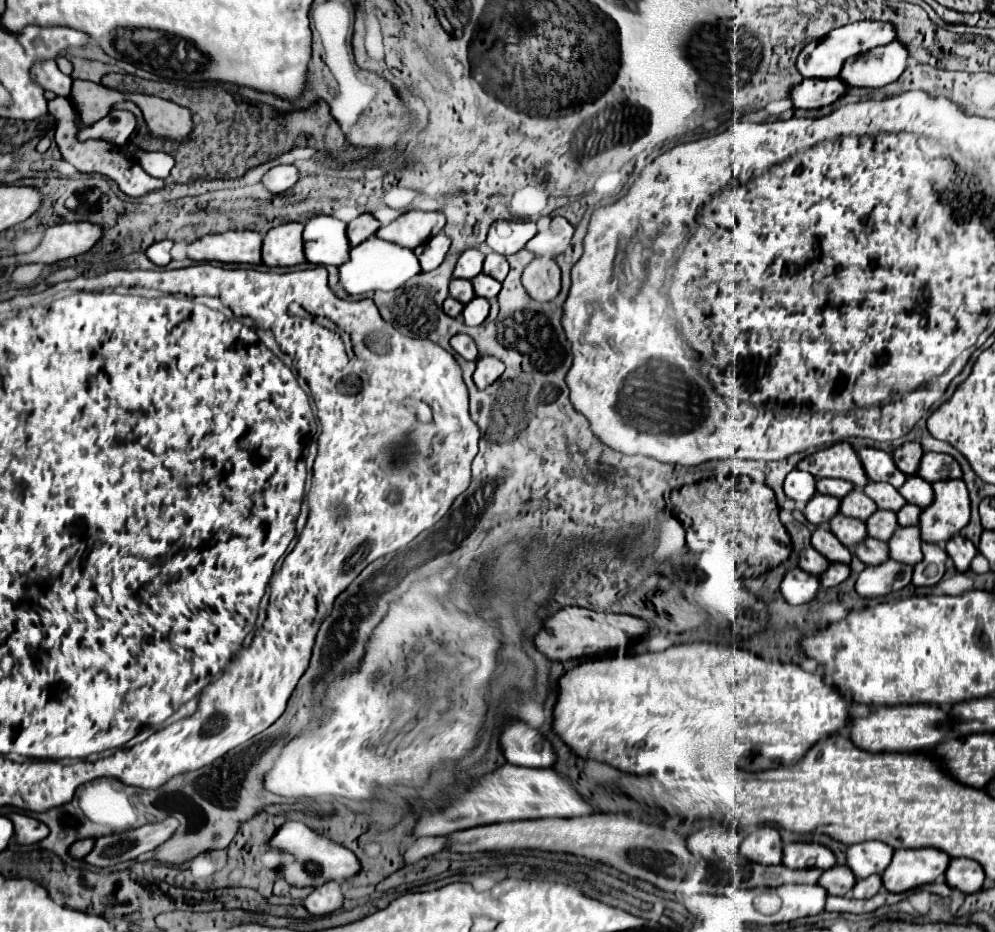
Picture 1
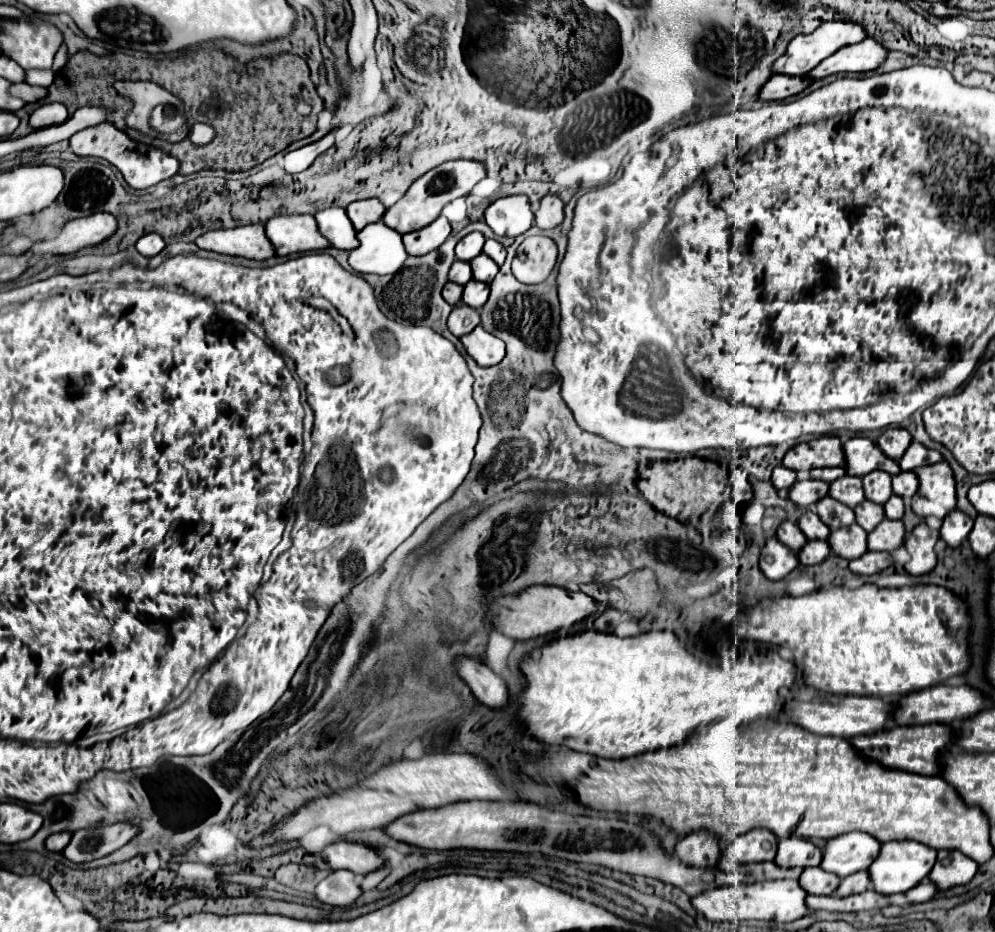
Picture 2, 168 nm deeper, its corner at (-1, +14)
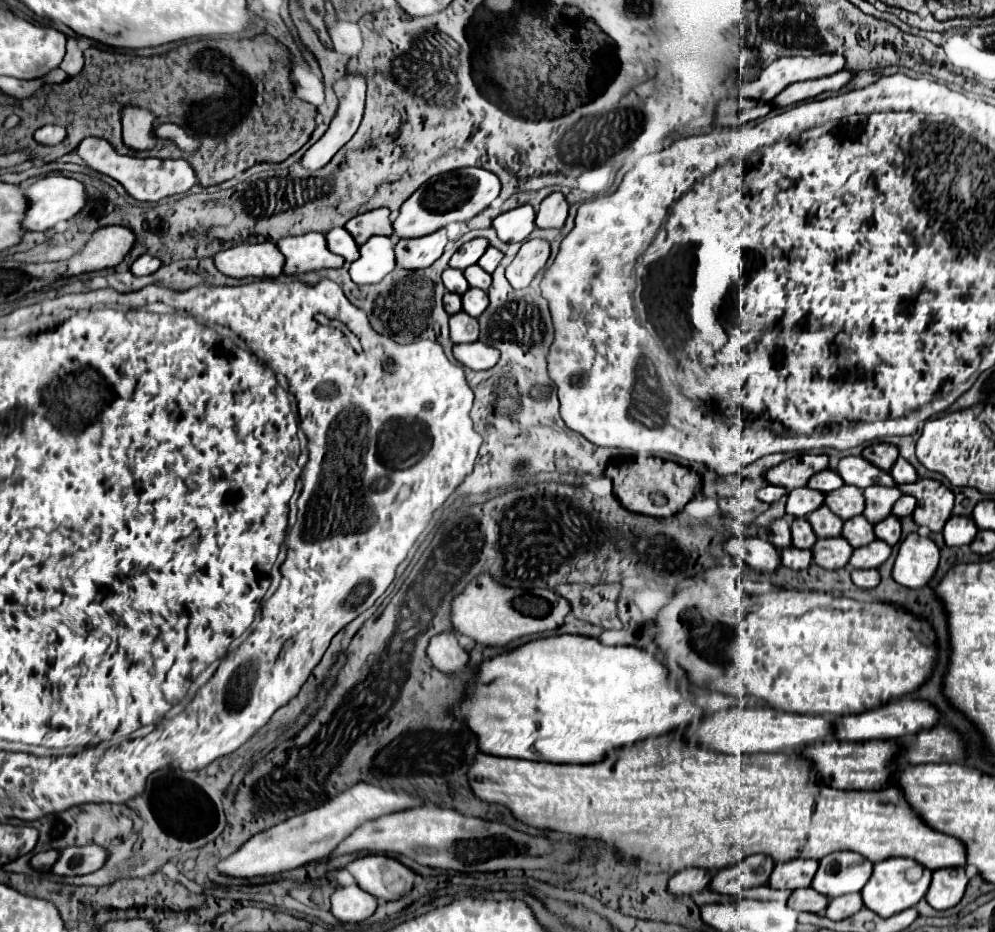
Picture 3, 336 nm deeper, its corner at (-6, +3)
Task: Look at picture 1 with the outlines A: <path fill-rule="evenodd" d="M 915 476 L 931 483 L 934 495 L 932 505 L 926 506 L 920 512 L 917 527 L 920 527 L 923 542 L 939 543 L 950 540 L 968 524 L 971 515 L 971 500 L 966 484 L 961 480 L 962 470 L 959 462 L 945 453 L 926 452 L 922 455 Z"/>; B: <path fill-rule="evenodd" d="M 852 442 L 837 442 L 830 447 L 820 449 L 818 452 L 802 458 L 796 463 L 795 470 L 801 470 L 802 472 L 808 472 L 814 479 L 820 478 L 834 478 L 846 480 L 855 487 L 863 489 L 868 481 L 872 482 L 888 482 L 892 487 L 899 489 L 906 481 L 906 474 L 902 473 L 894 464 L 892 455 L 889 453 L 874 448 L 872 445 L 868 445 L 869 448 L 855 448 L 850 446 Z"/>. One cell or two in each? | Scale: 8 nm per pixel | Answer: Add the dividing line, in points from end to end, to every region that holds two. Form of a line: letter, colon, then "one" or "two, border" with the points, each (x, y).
A: two, border (960, 479), (948, 478), (931, 483)
B: two, border (856, 448), (857, 458), (864, 474), (869, 480)

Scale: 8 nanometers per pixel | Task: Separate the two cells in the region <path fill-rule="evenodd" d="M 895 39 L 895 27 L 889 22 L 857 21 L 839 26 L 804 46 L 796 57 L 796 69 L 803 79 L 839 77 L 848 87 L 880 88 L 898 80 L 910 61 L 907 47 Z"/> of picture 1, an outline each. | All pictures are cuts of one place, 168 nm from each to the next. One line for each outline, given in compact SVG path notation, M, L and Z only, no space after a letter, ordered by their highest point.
M857 21L848 25L834 28L824 37L809 42L804 46L798 57L796 57L796 69L803 79L827 79L839 77L843 70L844 61L857 54L867 53L868 50L877 48L877 46L888 45L895 41L896 32L892 23L883 21Z
M895 40L848 58L839 78L848 87L880 88L898 80L909 61L907 47Z

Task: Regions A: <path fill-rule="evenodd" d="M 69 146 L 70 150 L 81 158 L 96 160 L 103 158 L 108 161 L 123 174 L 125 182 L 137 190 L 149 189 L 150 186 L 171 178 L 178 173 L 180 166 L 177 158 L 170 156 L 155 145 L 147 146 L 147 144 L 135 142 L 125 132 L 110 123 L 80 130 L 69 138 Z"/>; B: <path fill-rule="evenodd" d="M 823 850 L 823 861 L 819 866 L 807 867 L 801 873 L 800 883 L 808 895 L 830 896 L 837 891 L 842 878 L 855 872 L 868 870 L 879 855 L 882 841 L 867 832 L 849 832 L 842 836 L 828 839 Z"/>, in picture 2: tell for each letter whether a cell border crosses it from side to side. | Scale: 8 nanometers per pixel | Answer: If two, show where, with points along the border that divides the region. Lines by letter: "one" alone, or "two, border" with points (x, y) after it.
A: one
B: two, border (820, 864), (827, 871), (835, 873), (841, 879)

